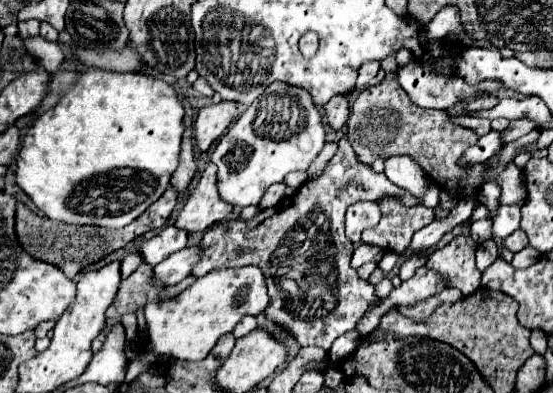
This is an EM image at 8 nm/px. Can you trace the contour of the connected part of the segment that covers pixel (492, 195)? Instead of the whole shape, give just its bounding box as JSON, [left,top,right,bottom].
[477,182,501,218]

